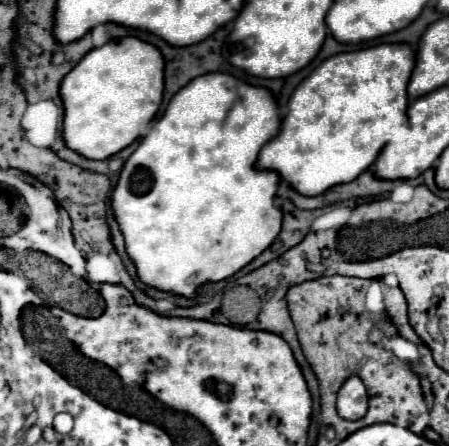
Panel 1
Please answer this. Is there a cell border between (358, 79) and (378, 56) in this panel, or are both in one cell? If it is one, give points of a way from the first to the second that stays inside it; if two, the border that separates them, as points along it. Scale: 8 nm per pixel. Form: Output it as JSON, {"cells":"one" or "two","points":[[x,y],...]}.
{"cells":"one","points":[[366,65]]}

